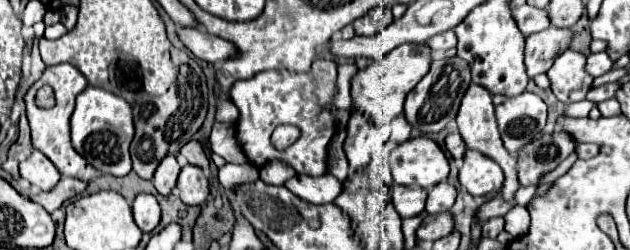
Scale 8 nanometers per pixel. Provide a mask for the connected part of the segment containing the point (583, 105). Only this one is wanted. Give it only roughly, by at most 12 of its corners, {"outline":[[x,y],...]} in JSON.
{"outline":[[570,103],[564,111],[568,117],[588,117],[594,103]]}

